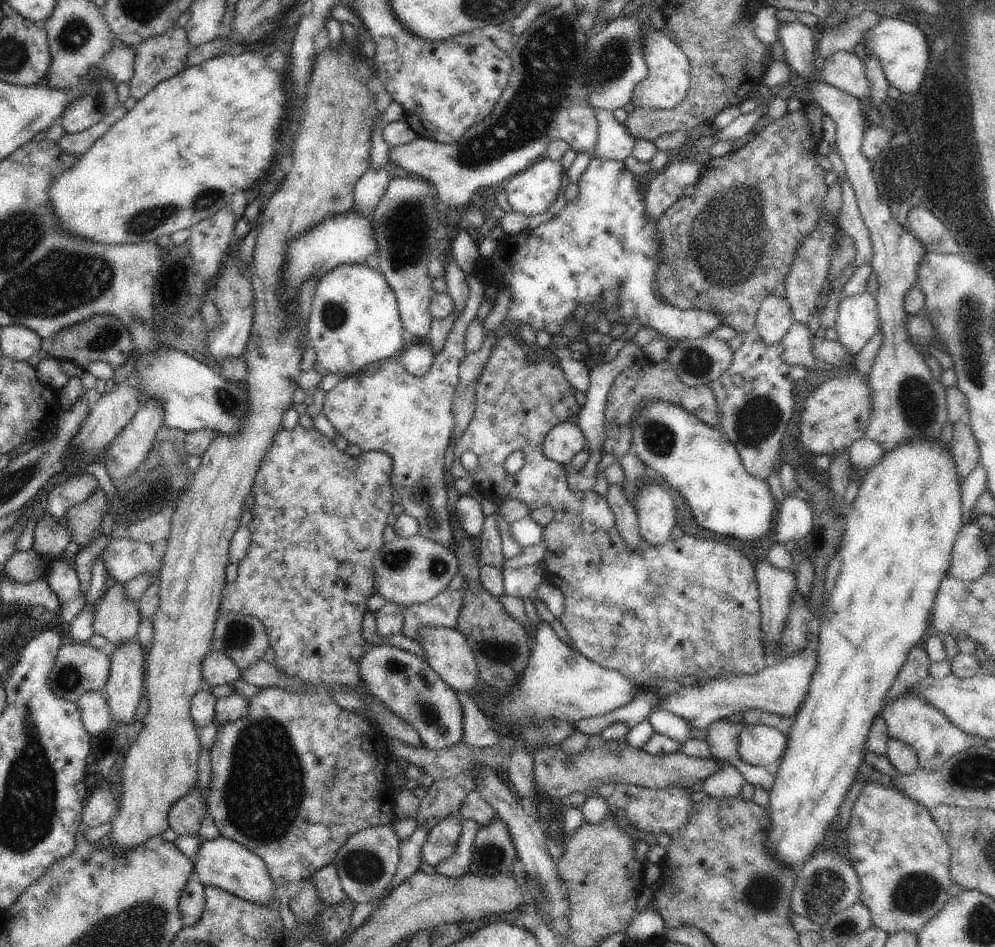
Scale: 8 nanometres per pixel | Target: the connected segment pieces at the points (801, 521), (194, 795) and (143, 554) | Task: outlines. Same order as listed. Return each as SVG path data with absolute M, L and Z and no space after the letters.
M786 497L780 508L776 527L776 541L779 544L798 543L812 532L812 510L805 499Z
M196 784L170 807L168 813L169 827L176 832L178 838L196 836L202 821L208 820L207 800L200 793Z
M128 538L112 540L101 553L109 582L124 583L136 578L140 573L154 573L159 576L165 548L161 548L160 553L156 548Z

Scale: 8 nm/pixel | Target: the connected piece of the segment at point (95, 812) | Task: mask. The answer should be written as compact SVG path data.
M98 784L91 789L88 797L85 799L83 808L82 822L89 828L96 828L100 824L112 820L118 811L118 803L114 794L104 786Z

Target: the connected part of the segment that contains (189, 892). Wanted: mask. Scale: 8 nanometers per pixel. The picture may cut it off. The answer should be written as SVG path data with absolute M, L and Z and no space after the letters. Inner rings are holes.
M195 874L188 879L177 901L183 926L189 927L198 922L205 905L205 886Z

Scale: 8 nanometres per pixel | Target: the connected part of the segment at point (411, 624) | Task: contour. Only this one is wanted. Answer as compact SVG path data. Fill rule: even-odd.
M458 572L446 590L443 590L437 597L406 608L402 635L413 640L420 625L454 629L457 625L466 587L467 583Z

